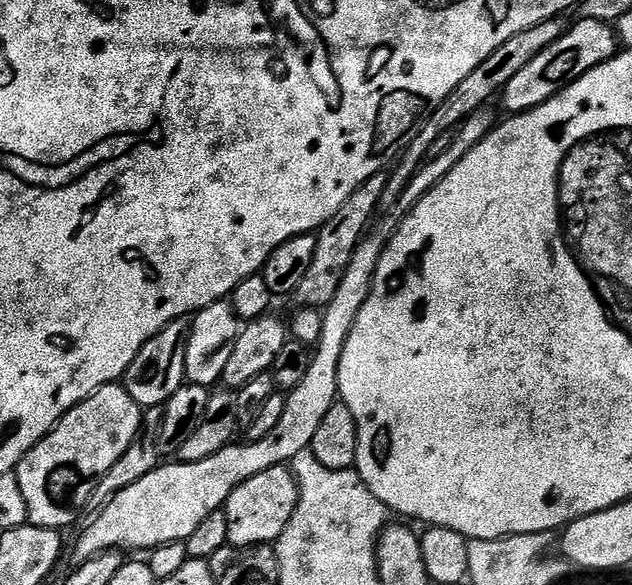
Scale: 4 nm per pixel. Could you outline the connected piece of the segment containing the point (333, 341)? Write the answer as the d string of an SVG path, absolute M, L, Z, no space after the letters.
M492 107L474 111L474 115L466 118L463 125L455 130L454 136L447 142L449 145L445 144L439 152L429 156L420 166L420 170L409 179L400 198L393 205L387 206L388 214L384 218L381 216L361 238L334 299L330 299L330 303L322 310L322 335L316 340L310 371L306 371L302 383L298 383L298 387L285 396L282 419L278 419L274 431L257 441L243 443L244 445L230 444L218 451L218 455L210 455L210 459L202 459L198 463L180 461L161 464L150 471L150 475L138 479L138 483L130 483L130 487L118 491L118 495L114 495L114 499L110 499L97 512L100 514L81 531L80 538L72 549L73 562L89 561L111 549L151 551L166 543L185 542L206 520L206 515L214 515L214 511L223 509L236 485L246 483L246 479L254 479L258 471L270 471L270 467L288 465L302 451L312 448L314 434L318 432L322 419L326 419L326 411L330 411L330 407L338 403L338 363L342 359L346 339L350 339L354 319L358 319L358 311L362 311L362 303L366 303L370 287L374 283L382 251L388 246L406 215L410 215L410 211L418 207L420 200L431 189L438 187L438 183L442 183L442 179L446 179L446 175L450 175L454 167L458 167L458 163L462 163L468 152L488 132L496 128L497 124L498 116L496 117Z

